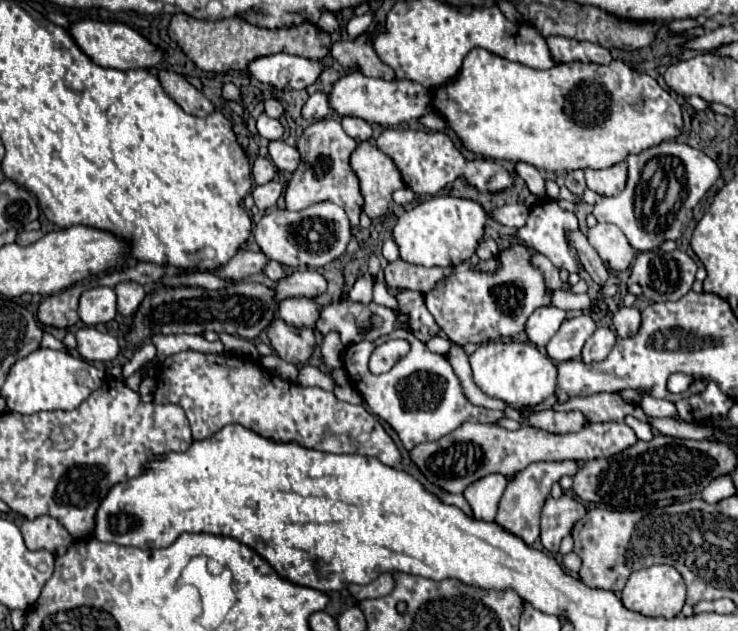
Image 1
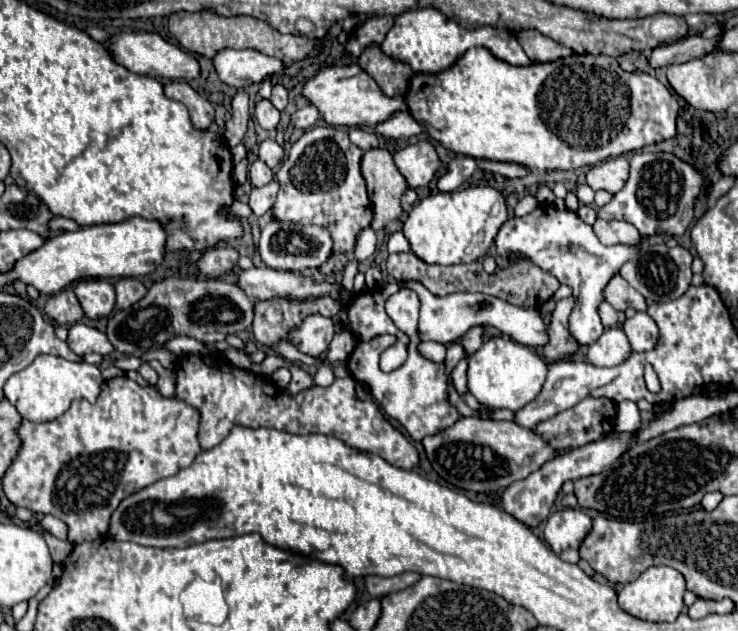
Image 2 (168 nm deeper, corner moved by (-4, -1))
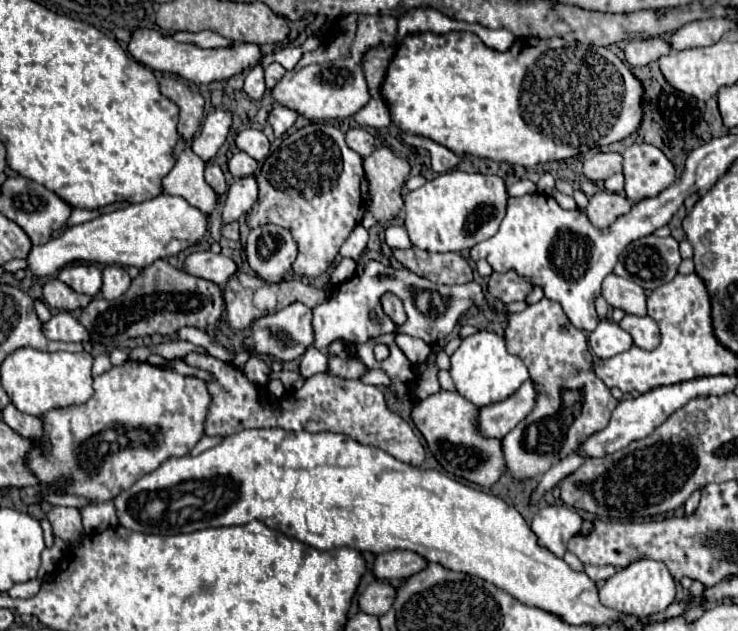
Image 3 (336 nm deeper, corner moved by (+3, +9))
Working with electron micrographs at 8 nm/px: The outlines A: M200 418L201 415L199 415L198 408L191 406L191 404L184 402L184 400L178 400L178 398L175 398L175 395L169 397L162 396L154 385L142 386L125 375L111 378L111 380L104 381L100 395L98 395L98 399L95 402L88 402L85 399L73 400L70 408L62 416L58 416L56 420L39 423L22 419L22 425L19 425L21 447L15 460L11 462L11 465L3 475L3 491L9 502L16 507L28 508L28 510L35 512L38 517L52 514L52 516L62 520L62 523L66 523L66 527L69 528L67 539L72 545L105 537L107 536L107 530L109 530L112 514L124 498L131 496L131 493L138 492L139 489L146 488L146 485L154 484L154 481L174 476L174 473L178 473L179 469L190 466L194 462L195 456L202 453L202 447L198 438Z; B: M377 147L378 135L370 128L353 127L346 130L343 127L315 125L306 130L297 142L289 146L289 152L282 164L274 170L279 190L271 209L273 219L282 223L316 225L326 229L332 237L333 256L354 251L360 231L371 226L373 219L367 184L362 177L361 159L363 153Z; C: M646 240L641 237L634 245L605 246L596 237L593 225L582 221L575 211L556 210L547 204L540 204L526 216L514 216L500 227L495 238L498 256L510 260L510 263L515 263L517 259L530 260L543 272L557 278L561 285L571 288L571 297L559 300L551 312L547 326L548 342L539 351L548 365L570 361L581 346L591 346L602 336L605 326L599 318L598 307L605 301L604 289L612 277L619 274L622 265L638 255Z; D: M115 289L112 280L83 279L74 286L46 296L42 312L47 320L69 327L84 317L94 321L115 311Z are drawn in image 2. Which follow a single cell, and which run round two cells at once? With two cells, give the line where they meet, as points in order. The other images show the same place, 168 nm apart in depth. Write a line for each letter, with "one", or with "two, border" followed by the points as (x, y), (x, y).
A: one
B: two, border (348, 130), (349, 139), (363, 152)
C: two, border (571, 296), (573, 306), (568, 316), (568, 328), (570, 335), (580, 346)
D: two, border (73, 286), (73, 293), (85, 316)

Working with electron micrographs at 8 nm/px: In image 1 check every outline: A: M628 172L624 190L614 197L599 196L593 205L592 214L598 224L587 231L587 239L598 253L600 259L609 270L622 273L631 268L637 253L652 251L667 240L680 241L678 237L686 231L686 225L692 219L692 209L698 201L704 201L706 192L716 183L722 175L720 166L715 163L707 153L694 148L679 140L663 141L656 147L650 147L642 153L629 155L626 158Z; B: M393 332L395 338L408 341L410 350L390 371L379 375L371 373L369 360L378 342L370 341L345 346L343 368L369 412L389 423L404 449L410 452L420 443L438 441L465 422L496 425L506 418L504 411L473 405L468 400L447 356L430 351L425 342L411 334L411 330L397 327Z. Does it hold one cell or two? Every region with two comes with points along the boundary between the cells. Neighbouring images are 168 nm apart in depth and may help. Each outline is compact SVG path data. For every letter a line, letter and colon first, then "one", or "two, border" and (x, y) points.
A: two, border (598, 222), (609, 222), (617, 226), (627, 242), (637, 252)
B: one

